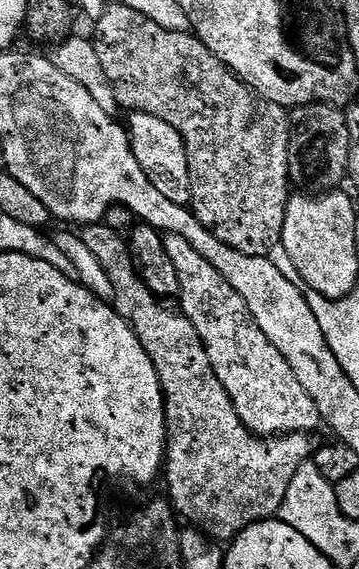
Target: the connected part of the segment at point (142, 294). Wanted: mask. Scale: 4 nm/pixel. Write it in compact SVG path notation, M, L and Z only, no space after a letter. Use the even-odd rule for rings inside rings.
M104 222L86 224L80 229L80 238L87 242L91 254L99 258L107 278L111 278L113 291L112 305L123 319L135 330L143 350L151 358L161 379L161 392L165 395L165 462L163 480L169 483L167 497L173 504L176 515L188 522L194 529L205 533L218 542L232 542L247 526L258 524L260 520L276 517L287 494L291 478L299 466L310 463L315 451L314 437L308 432L292 432L286 436L256 436L239 418L223 382L215 374L209 355L202 344L195 326L184 312L176 307L168 308L164 299L153 295L141 281L137 267L133 265L133 255L129 253L126 237L111 230Z

